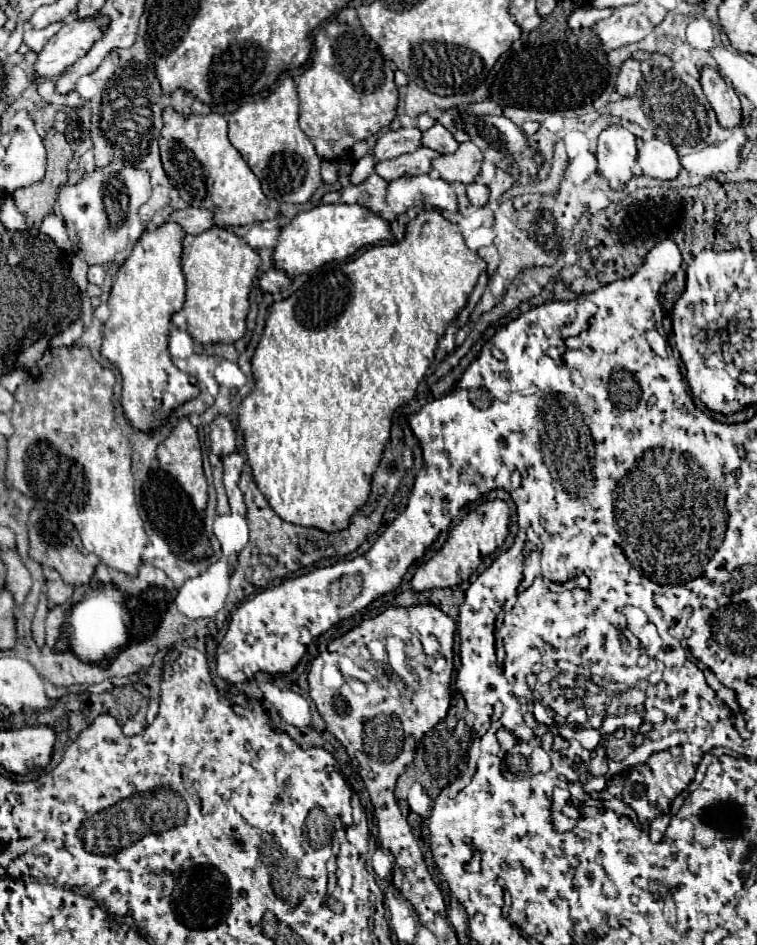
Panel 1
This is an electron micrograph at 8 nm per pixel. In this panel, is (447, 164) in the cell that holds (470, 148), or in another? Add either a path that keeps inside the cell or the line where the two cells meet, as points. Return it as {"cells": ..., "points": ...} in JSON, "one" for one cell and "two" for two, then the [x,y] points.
{"cells":"one","points":[[459,161]]}

